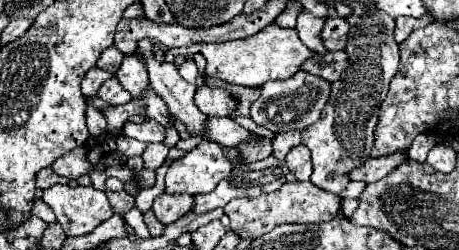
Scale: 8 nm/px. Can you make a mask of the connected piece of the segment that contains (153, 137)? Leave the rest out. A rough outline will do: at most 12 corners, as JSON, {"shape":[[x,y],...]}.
{"shape":[[147,119],[141,125],[125,123],[121,135],[145,143],[163,143],[165,131]]}

